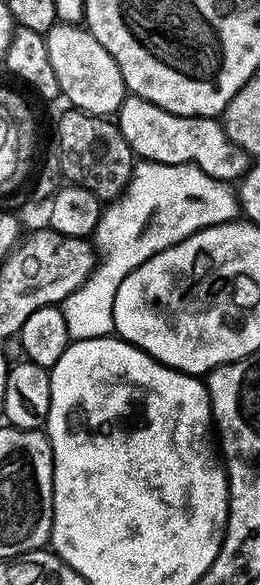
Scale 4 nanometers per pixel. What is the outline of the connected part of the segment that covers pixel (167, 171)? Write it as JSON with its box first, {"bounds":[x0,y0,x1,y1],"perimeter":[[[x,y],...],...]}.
{"bounds":[60,161,239,339],"perimeter":[[[139,161],[126,191],[103,209],[96,224],[92,235],[96,251],[94,270],[72,296],[60,303],[71,339],[113,335],[114,301],[120,284],[124,284],[124,276],[164,248],[172,248],[204,228],[233,222],[239,214],[238,195],[231,183],[208,176],[208,172],[192,165]]]}

